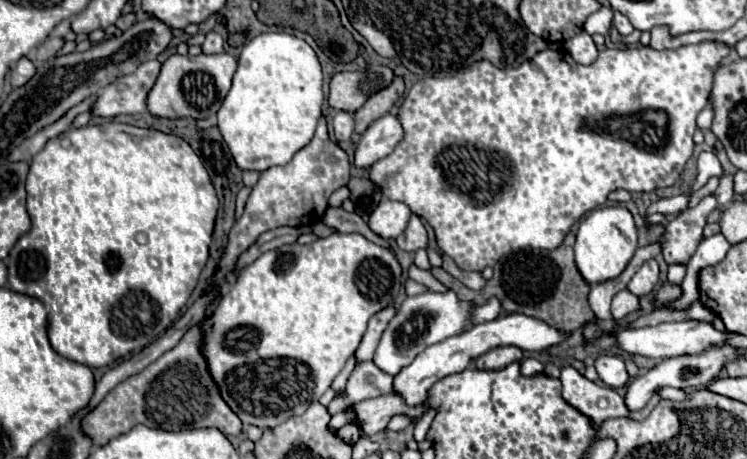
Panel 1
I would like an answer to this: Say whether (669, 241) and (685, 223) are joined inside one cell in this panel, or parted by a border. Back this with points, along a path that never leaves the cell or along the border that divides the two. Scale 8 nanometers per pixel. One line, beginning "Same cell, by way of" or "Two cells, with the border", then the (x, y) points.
Same cell, by way of (672, 228)

